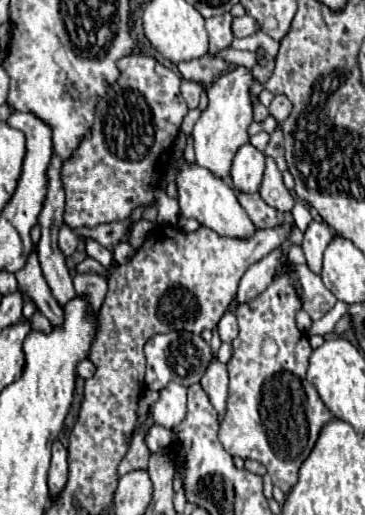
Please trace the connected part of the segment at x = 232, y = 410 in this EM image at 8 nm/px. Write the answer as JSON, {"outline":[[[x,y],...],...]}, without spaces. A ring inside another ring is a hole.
{"outline":[[[288,272],[279,274],[253,302],[237,306],[239,336],[233,340],[233,356],[227,362],[229,400],[219,428],[219,440],[225,450],[231,456],[261,462],[273,484],[285,494],[295,486],[299,466],[313,450],[321,428],[333,420],[315,386],[305,378],[313,348],[295,326],[297,310],[301,310],[301,300]],[[267,338],[279,348],[273,358],[267,358],[261,350]]]}

